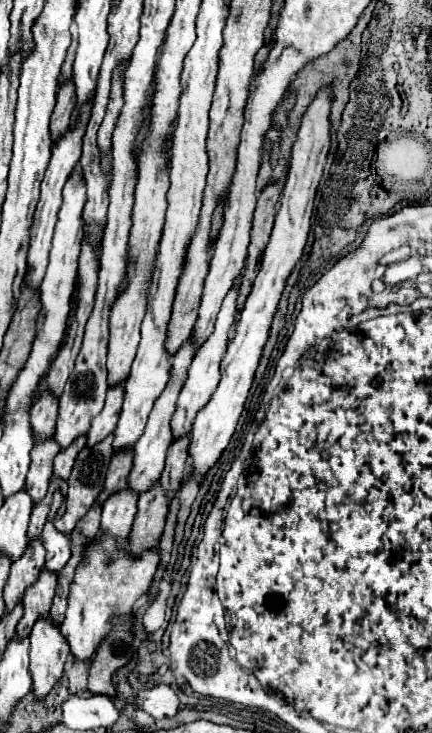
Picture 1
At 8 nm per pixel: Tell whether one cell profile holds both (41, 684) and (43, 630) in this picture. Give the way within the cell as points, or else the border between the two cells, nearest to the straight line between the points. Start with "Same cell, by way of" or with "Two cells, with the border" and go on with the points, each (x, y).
Same cell, by way of (44, 656)

